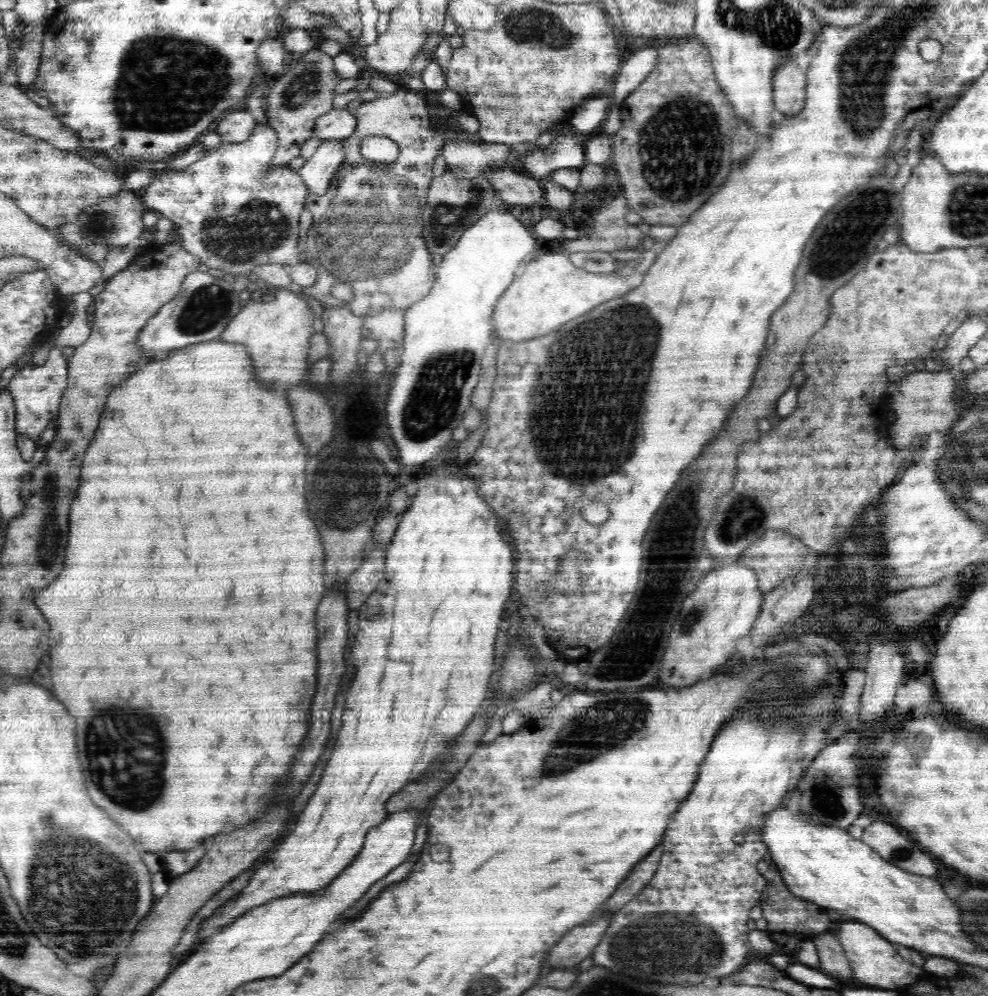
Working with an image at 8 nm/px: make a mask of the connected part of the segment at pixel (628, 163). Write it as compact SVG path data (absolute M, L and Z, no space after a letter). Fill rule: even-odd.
M693 38L678 46L672 43L672 46L668 44L658 48L656 68L626 98L620 106L620 115L621 127L612 140L611 160L619 180L624 185L622 194L627 205L641 216L641 222L650 225L678 227L688 222L690 215L716 194L731 174L734 166L733 136L739 120L714 75L711 57L704 44ZM646 200L651 200L654 208L646 208L643 204Z

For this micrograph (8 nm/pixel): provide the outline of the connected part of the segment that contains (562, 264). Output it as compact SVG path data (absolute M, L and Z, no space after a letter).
M544 250L535 258L538 260L522 263L524 268L494 305L491 316L494 329L504 340L520 342L544 336L568 320L590 312L594 306L634 288L618 271L600 274L580 270L562 253Z

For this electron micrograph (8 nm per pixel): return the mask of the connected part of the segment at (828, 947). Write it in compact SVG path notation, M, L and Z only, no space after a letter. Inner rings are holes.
M829 928L821 935L814 936L812 940L819 956L820 970L836 978L852 976L852 968L848 964L849 960L844 956L843 946L840 946L836 935Z

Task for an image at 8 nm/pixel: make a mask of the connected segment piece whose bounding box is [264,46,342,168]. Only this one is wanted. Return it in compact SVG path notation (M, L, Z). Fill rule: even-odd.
M318 46L310 52L299 54L294 61L288 64L288 72L274 82L271 88L265 93L267 122L277 132L278 149L271 158L271 168L278 168L290 162L296 156L301 156L302 145L313 137L313 126L318 116L331 112L334 108L334 88L342 79L334 71L334 58L322 52Z

